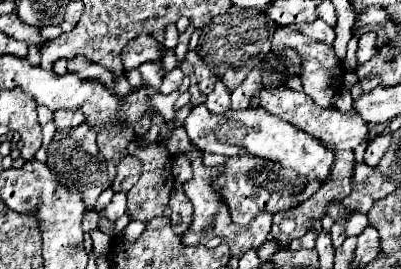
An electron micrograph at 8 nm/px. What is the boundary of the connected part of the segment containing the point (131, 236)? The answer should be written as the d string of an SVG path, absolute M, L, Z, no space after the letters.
M129 222L129 224L125 226L125 230L123 230L121 238L123 238L123 240L127 240L127 242L137 240L137 238L141 236L141 232L143 232L143 230L145 230L145 224L143 224L143 222Z

